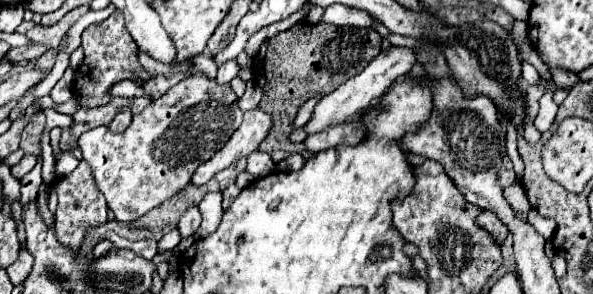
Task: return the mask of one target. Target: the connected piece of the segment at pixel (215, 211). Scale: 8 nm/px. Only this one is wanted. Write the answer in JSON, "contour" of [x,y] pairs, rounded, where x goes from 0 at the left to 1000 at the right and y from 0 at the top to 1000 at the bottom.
{"contour":[[[352,653],[339,694],[336,714],[342,728],[342,762],[336,769],[336,782],[329,789],[329,810],[346,810],[356,789],[366,782],[373,735],[376,735],[376,707],[373,707],[373,653]]]}

